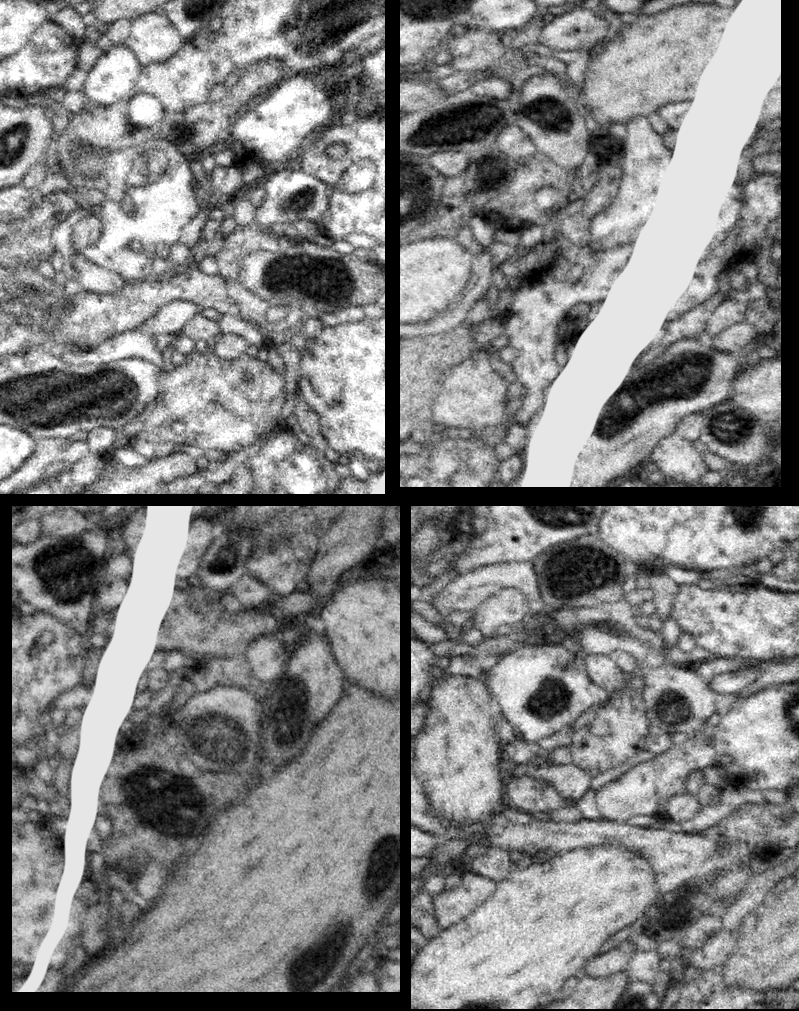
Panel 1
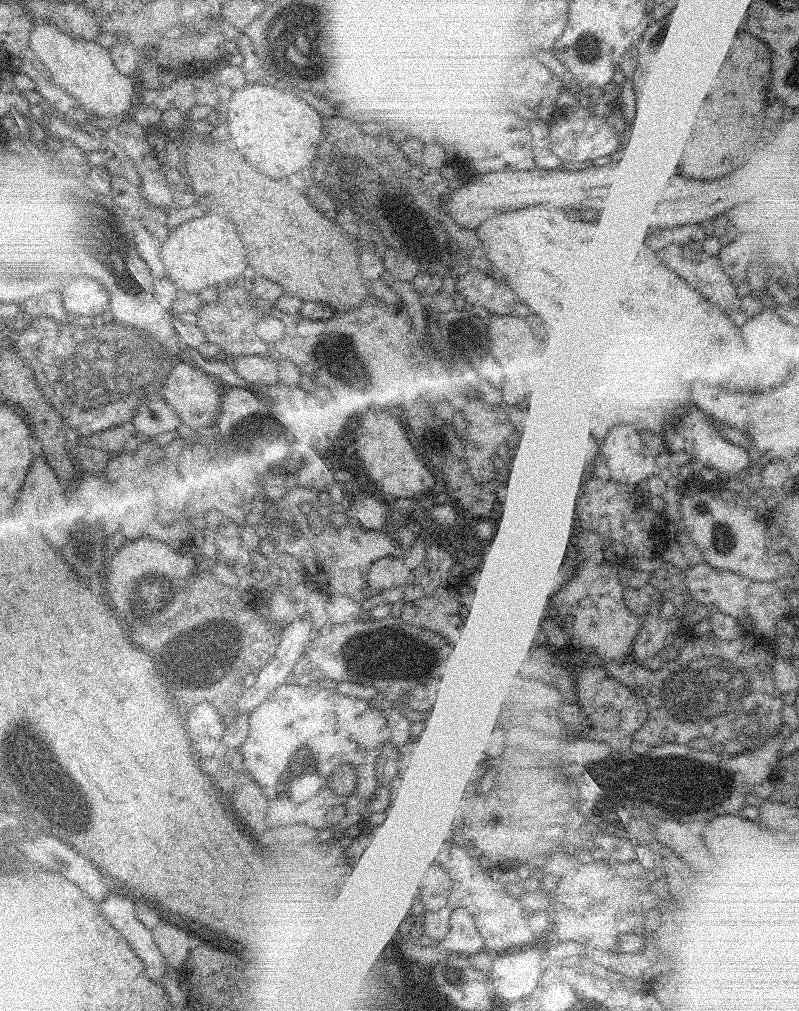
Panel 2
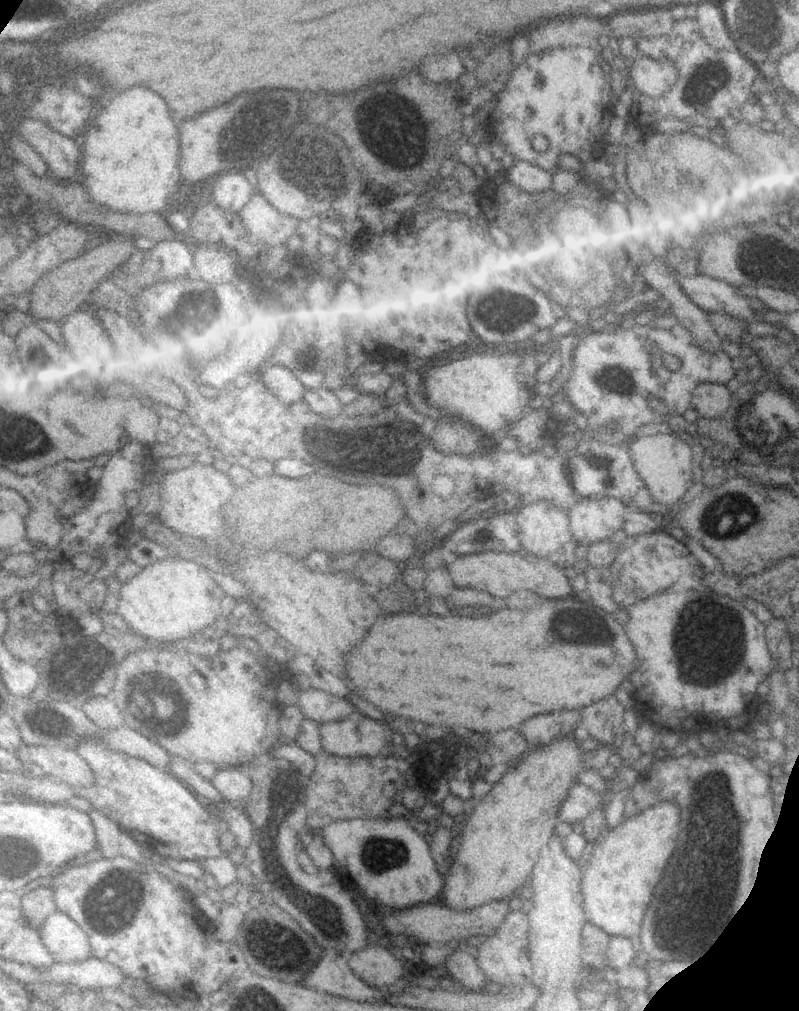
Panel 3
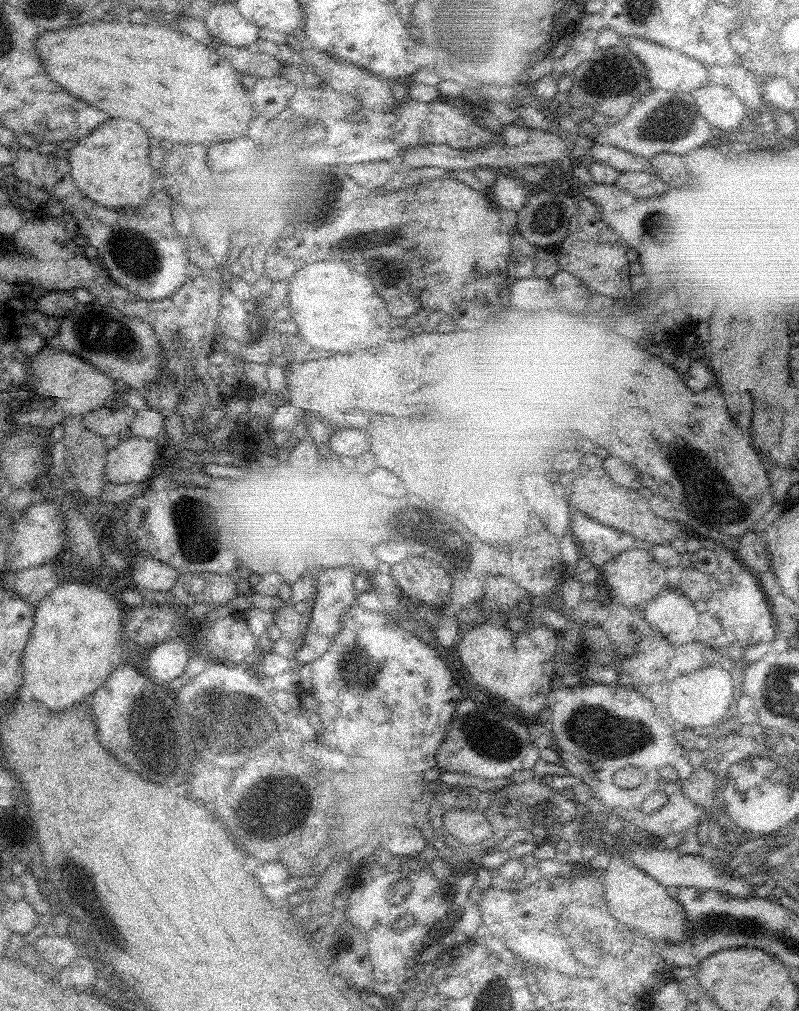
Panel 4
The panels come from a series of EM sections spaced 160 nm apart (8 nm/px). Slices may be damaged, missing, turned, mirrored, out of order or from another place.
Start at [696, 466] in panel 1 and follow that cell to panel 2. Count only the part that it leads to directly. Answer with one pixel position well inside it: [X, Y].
[83, 297]

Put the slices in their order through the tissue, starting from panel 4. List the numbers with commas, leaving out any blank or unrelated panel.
4, 3, 1, 2

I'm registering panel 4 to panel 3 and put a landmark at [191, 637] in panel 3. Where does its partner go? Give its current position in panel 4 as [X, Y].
[381, 282]

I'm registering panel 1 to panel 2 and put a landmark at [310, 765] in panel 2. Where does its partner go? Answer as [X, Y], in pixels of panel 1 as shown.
[21, 896]

